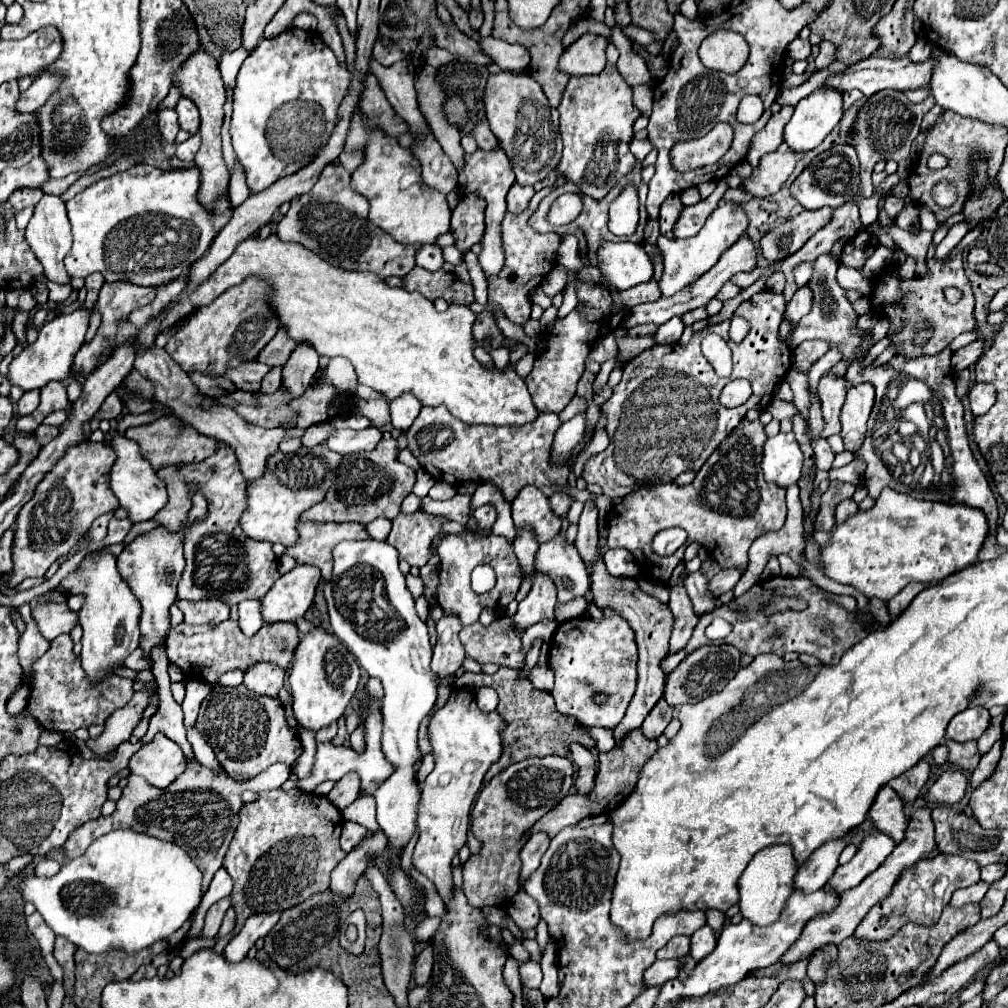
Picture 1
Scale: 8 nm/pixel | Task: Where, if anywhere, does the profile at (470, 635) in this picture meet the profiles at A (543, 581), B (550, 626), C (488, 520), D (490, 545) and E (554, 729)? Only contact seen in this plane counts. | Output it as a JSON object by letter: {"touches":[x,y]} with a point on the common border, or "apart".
{"A":{"touches":[515,624]},"B":{"touches":[521,642]},"C":"apart","D":{"touches":[471,623]},"E":{"touches":[510,667]}}

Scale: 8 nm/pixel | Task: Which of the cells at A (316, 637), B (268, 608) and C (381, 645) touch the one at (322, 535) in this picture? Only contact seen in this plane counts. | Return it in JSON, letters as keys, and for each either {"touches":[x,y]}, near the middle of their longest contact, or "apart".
{"A":"apart","B":{"touches":[313,566]},"C":{"touches":[332,550]}}

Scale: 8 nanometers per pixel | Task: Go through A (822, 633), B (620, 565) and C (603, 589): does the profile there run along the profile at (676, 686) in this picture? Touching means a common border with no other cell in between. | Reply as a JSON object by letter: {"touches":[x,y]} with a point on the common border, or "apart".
{"A":{"touches":[694,650]},"B":"apart","C":{"touches":[664,686]}}

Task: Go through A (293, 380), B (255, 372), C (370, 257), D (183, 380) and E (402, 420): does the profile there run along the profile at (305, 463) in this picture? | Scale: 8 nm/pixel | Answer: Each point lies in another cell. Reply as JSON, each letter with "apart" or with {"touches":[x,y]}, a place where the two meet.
{"A":"apart","B":"apart","C":"apart","D":{"touches":[264,466]},"E":"apart"}

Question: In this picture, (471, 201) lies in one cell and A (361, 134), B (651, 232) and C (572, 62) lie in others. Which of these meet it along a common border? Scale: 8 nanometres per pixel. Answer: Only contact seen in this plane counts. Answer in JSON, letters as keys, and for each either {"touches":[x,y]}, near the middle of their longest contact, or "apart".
{"A":{"touches":[450,220]},"B":"apart","C":"apart"}

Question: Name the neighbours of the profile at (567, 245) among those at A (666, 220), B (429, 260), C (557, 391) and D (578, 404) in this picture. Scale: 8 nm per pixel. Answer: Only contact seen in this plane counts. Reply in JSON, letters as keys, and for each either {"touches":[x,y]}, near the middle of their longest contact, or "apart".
{"A":"apart","B":"apart","C":{"touches":[575,269]},"D":"apart"}

